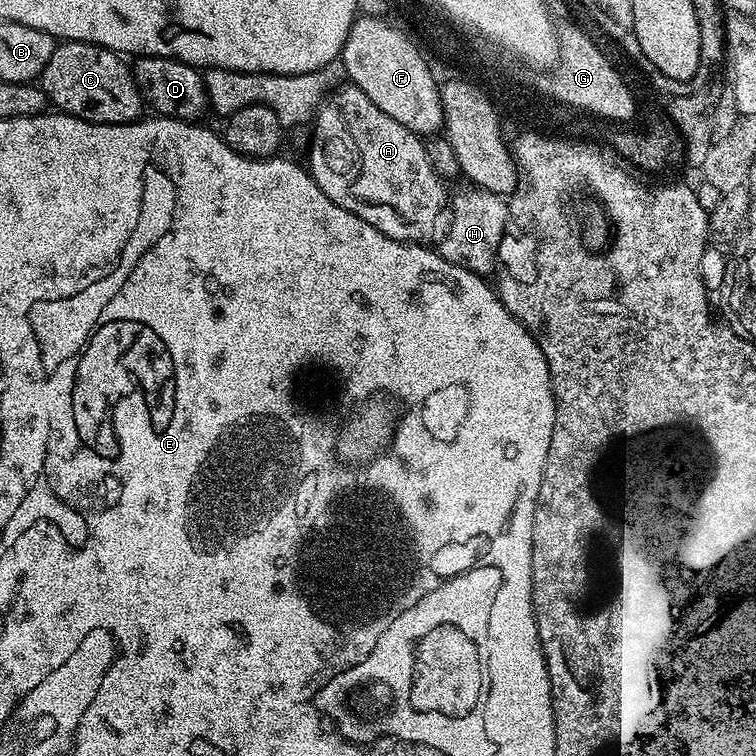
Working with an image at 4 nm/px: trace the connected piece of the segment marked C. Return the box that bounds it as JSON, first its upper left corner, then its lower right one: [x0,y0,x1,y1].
[38,40,146,124]

